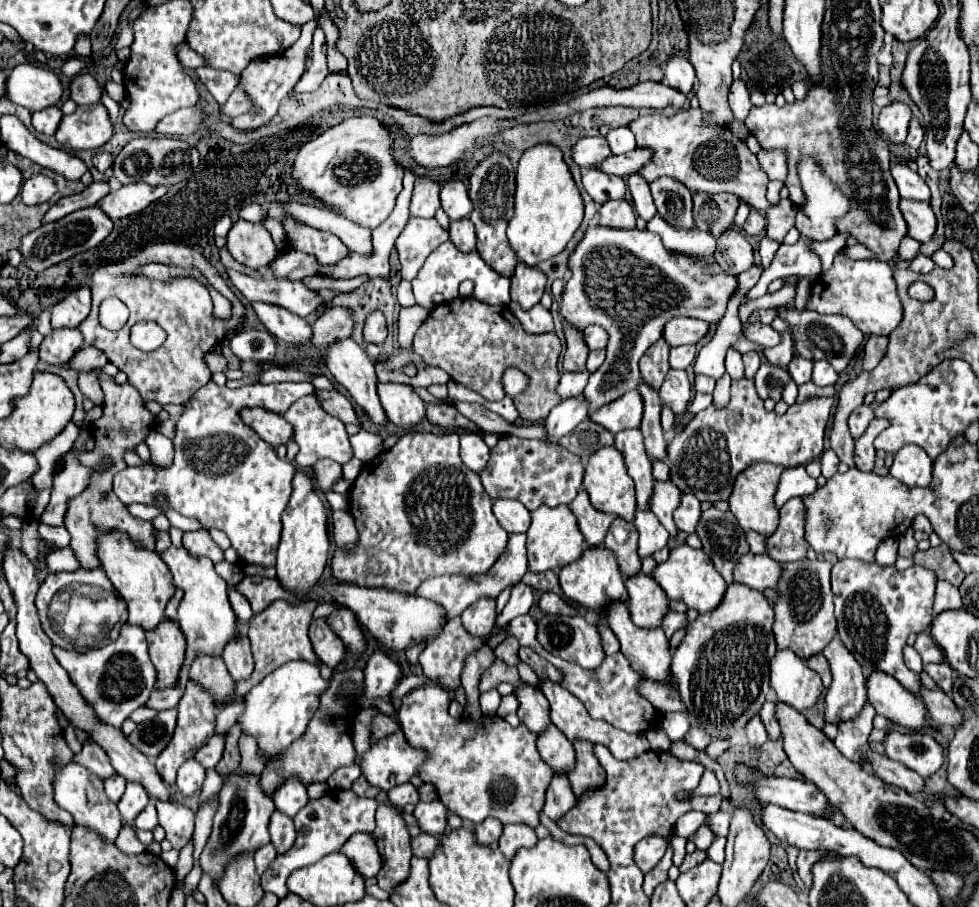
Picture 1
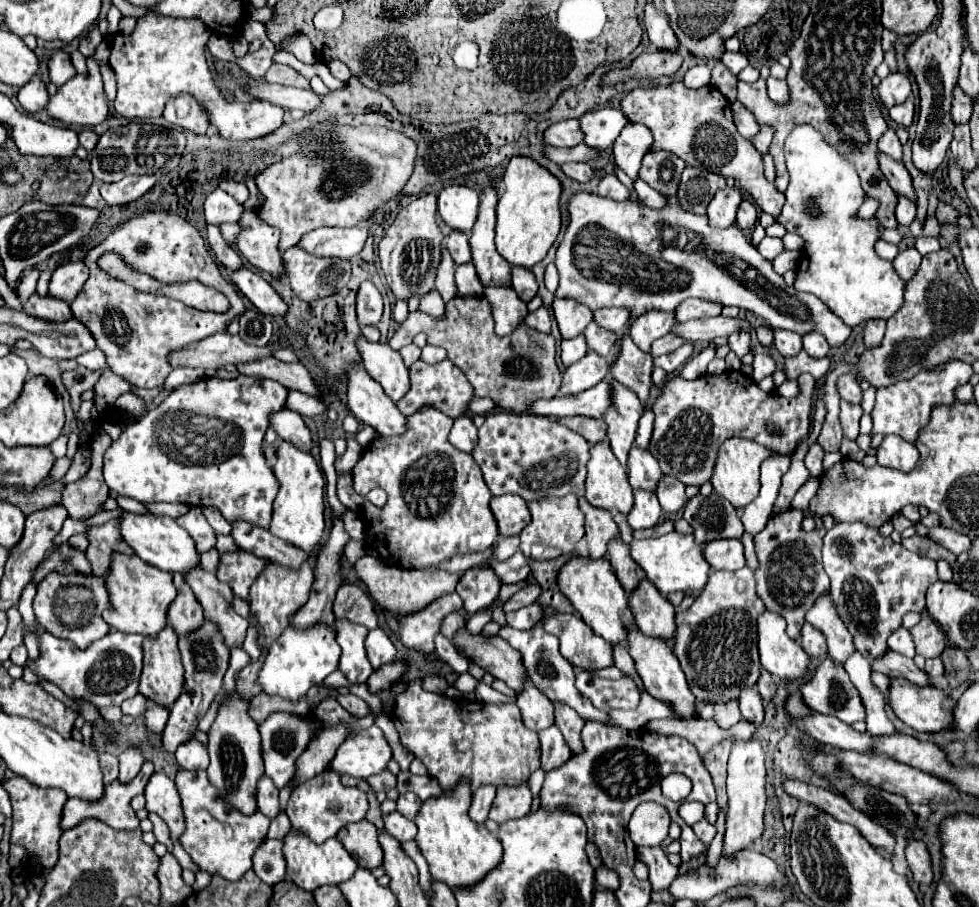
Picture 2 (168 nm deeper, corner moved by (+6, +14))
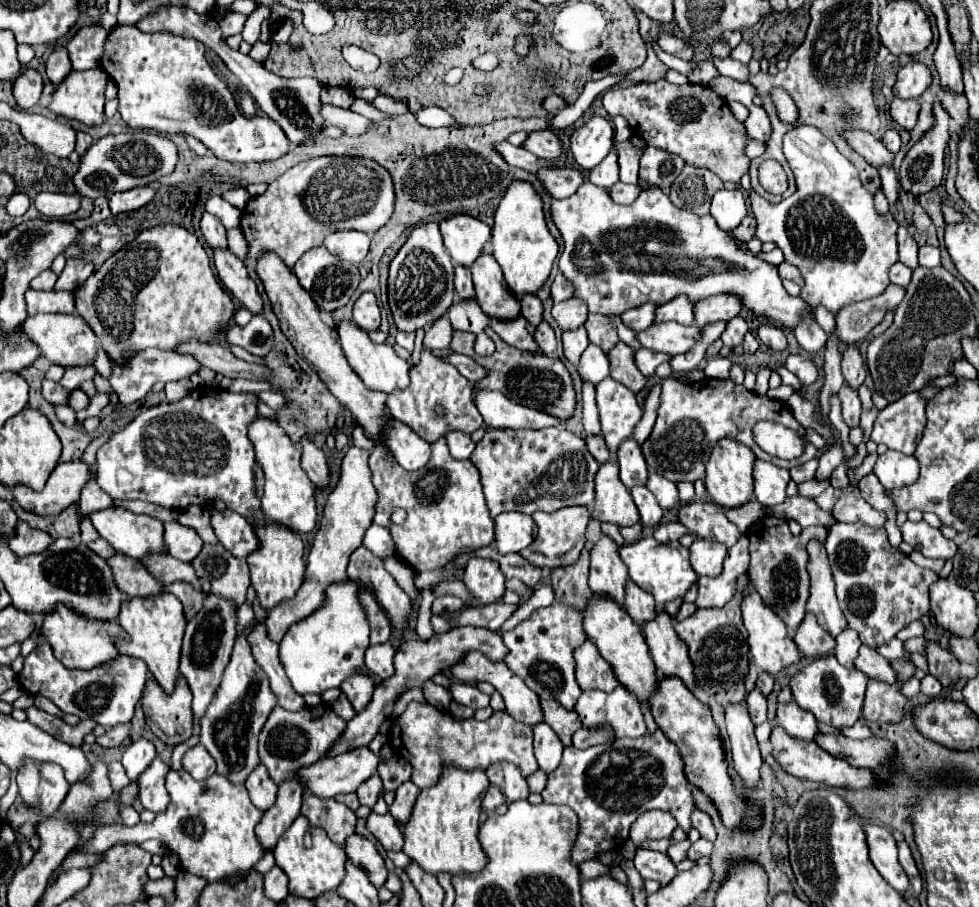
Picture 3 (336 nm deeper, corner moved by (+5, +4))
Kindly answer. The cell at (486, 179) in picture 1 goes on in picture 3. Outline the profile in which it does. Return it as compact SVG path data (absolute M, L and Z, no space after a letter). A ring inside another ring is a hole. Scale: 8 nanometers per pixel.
M482 253L472 265L476 301L482 311L498 319L514 319L520 315L516 295L506 287L502 269L490 253Z

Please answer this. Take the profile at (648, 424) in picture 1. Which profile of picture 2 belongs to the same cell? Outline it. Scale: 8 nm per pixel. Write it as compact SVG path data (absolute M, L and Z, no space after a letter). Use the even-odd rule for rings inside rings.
M629 333L621 335L619 341L619 357L611 365L611 375L631 389L641 403L647 401L649 389L651 389L651 371L653 371L653 357L649 353L643 353Z

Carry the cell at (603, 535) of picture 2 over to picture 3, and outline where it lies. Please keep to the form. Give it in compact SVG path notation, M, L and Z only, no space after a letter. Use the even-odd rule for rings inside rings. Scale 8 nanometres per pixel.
M600 535L590 551L590 589L596 595L610 595L616 603L624 603L624 583L628 579L626 565L618 555L618 545L608 535Z

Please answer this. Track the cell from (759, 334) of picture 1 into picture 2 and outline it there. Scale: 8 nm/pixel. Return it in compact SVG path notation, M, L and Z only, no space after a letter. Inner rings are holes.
M707 317L701 321L685 321L677 323L673 327L677 337L683 337L685 341L713 341L719 335L729 335L733 331L745 329L749 331L749 323L745 319L731 319L731 317Z

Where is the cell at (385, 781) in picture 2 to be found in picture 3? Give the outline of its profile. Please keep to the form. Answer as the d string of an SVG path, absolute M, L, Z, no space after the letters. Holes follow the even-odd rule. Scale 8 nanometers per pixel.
M372 775L366 783L362 783L362 787L358 787L356 793L358 793L358 799L362 805L374 807L380 791L382 791L382 779L380 779L380 775Z

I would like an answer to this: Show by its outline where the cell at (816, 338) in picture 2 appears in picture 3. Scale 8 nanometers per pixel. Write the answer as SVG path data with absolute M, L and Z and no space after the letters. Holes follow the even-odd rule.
M806 319L806 323L800 323L796 329L794 329L794 335L800 343L800 347L808 353L816 353L820 349L824 349L828 337L826 333L822 331L822 327L816 323L816 319Z

